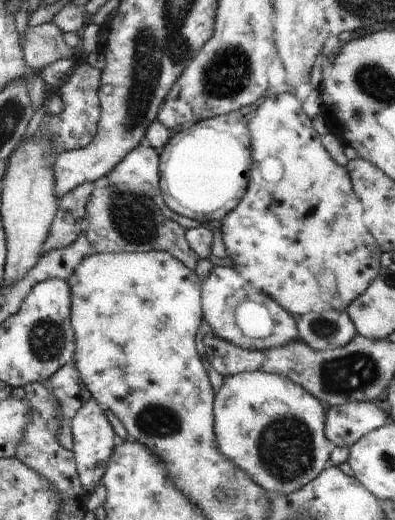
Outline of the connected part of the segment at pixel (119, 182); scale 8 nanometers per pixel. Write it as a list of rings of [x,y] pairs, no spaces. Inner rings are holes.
[[[139,145],[130,151],[102,182],[109,183],[119,191],[150,197],[166,218],[177,221],[181,217],[177,217],[161,197],[159,160],[160,156],[155,148]]]

